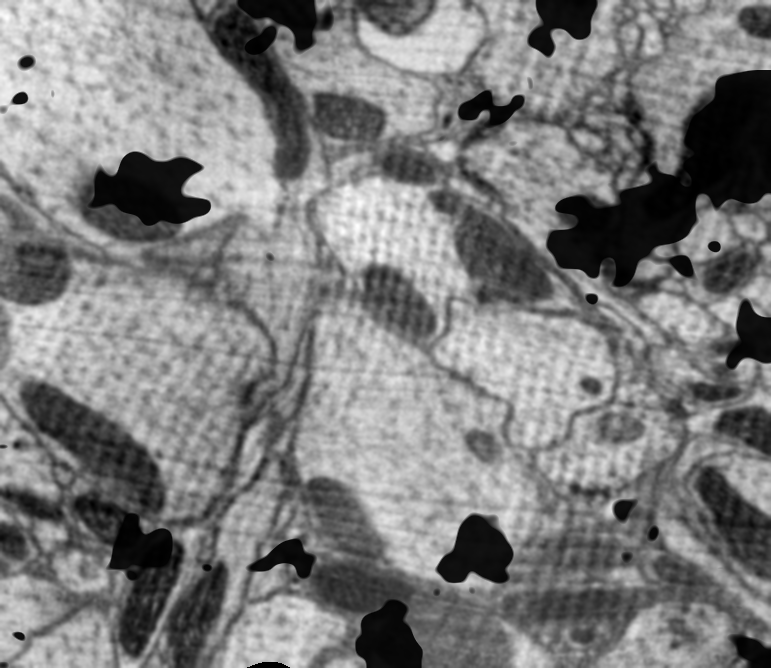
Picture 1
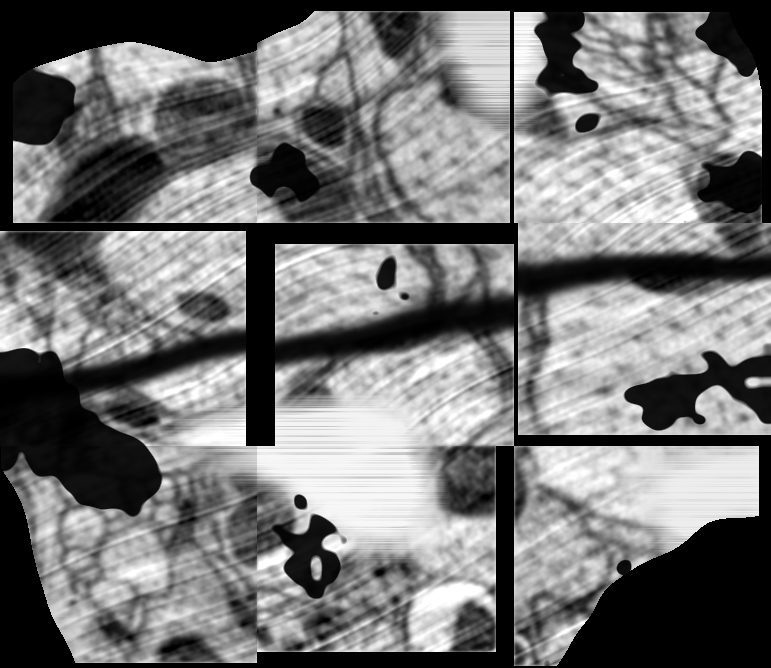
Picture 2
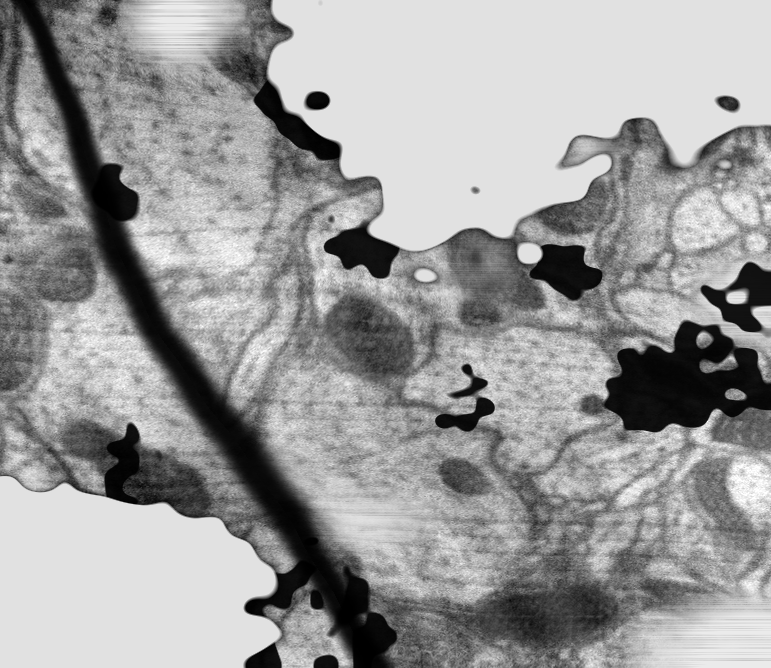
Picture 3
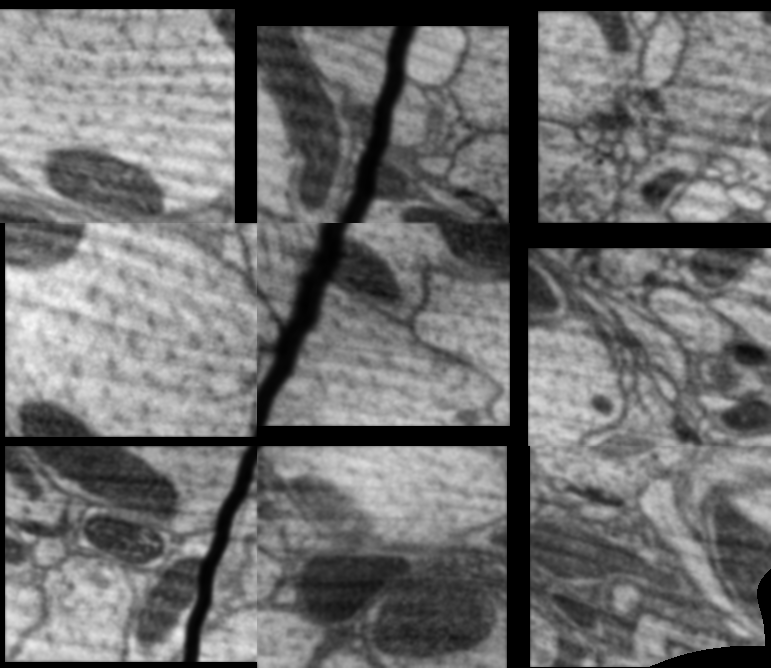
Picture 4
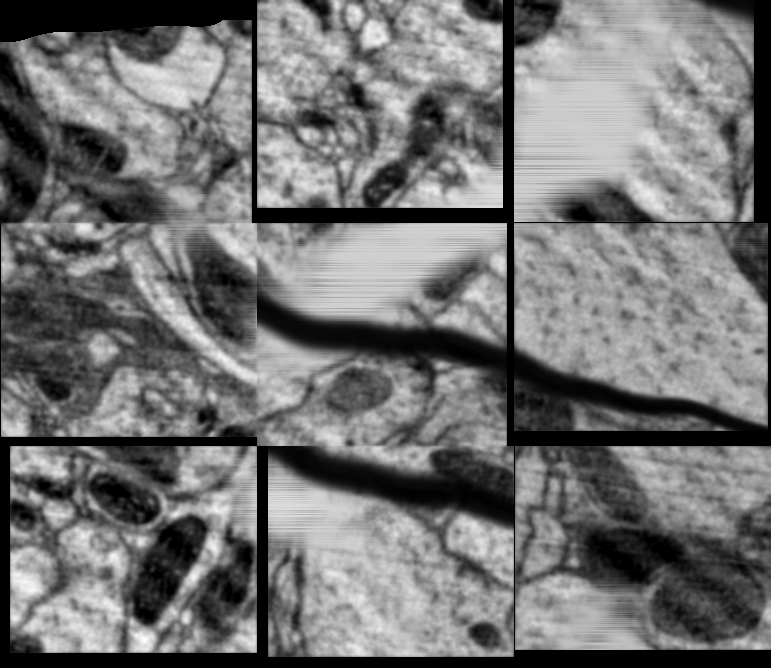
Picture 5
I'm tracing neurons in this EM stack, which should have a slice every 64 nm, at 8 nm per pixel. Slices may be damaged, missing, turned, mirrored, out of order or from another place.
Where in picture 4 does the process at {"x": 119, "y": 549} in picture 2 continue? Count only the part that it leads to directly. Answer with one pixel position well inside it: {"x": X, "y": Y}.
{"x": 703, "y": 206}

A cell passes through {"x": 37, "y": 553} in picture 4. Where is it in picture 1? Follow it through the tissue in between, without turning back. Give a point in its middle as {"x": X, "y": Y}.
{"x": 51, "y": 533}

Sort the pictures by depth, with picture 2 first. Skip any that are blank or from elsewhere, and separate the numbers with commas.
2, 3, 1, 5, 4

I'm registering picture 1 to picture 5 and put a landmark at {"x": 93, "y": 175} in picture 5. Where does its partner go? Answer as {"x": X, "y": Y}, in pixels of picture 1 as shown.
{"x": 356, "y": 134}

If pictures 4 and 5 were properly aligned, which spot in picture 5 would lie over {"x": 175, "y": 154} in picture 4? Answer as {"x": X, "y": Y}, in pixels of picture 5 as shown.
{"x": 676, "y": 378}

